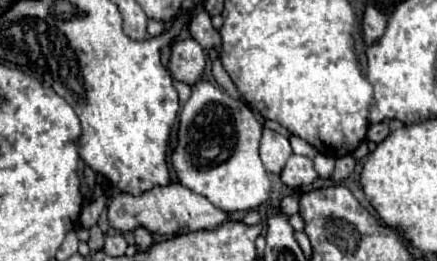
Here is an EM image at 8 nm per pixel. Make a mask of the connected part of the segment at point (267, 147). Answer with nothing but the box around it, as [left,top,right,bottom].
[260,129,292,173]

